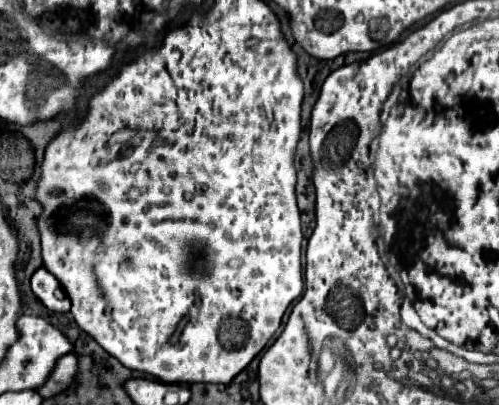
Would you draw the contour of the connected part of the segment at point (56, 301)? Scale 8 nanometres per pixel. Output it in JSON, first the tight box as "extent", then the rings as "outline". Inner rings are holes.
{"extent":[31,268,69,312],"outline":[[[39,268],[31,276],[31,290],[33,294],[51,310],[51,312],[69,312],[69,298],[57,278],[49,274],[45,268]]]}

